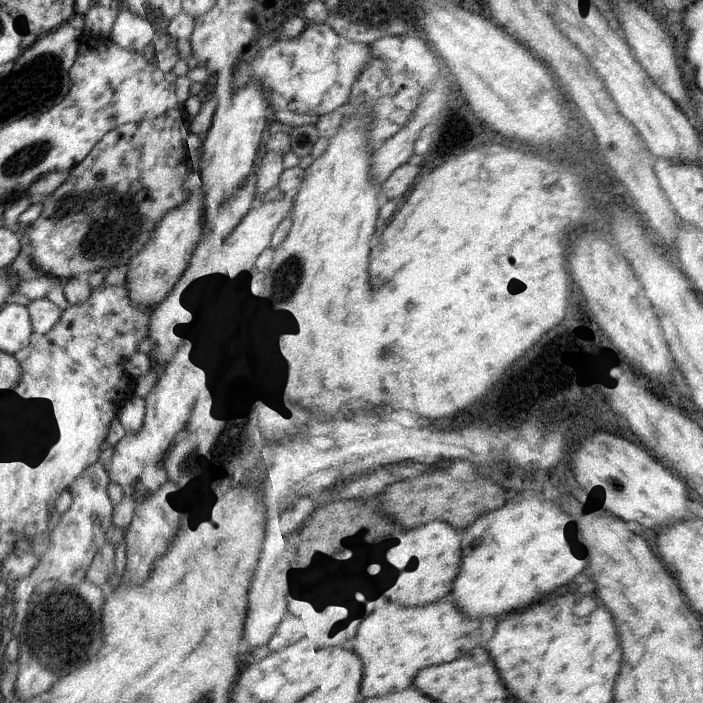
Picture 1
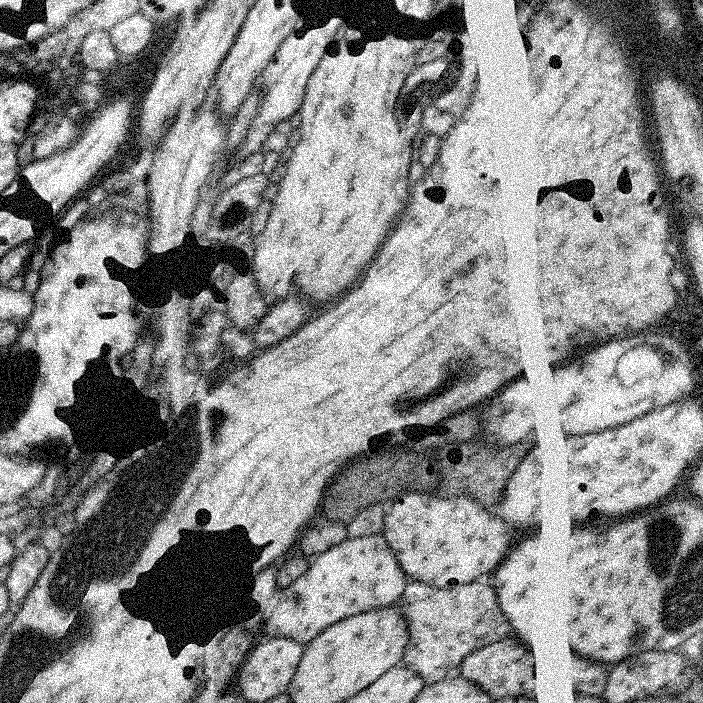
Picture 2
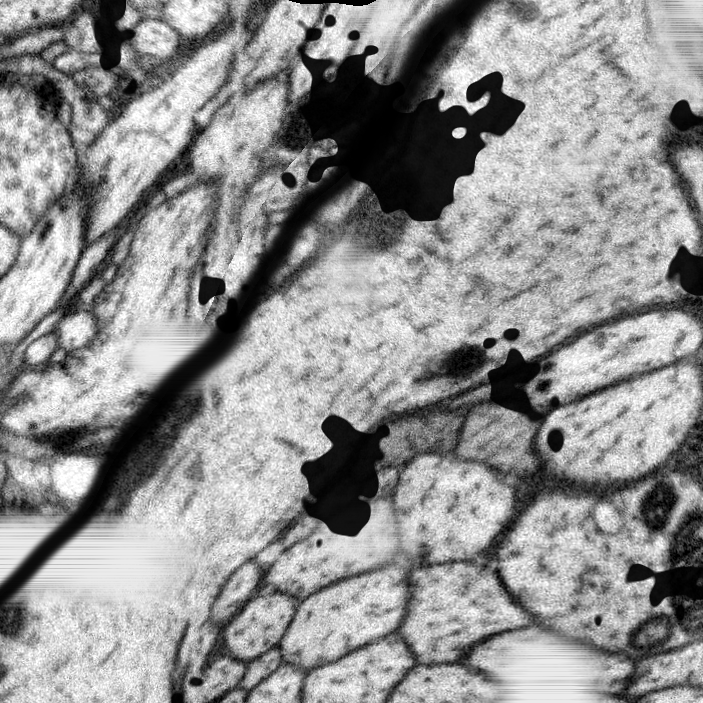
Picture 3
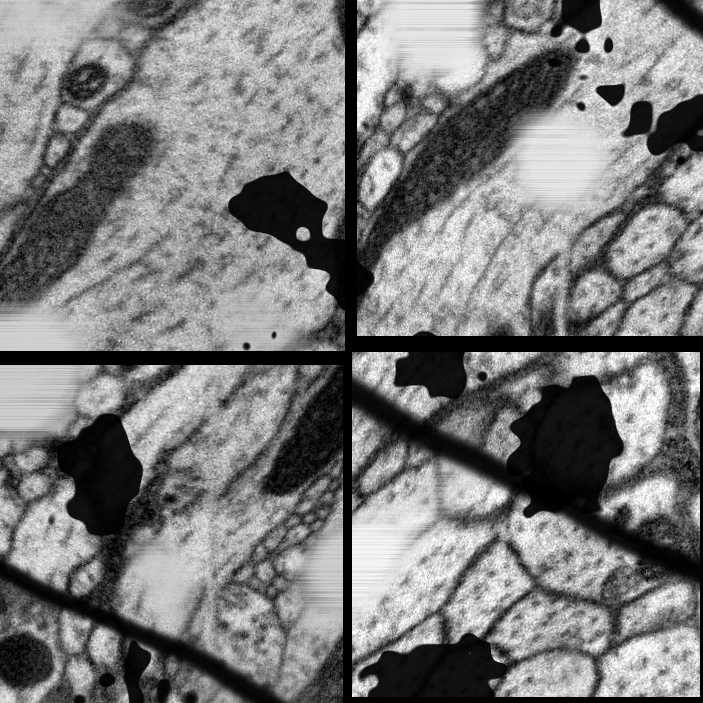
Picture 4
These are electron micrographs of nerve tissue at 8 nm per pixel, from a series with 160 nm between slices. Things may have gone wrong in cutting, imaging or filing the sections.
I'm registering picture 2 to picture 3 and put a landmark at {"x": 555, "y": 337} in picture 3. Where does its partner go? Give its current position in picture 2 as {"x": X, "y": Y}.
{"x": 564, "y": 344}

